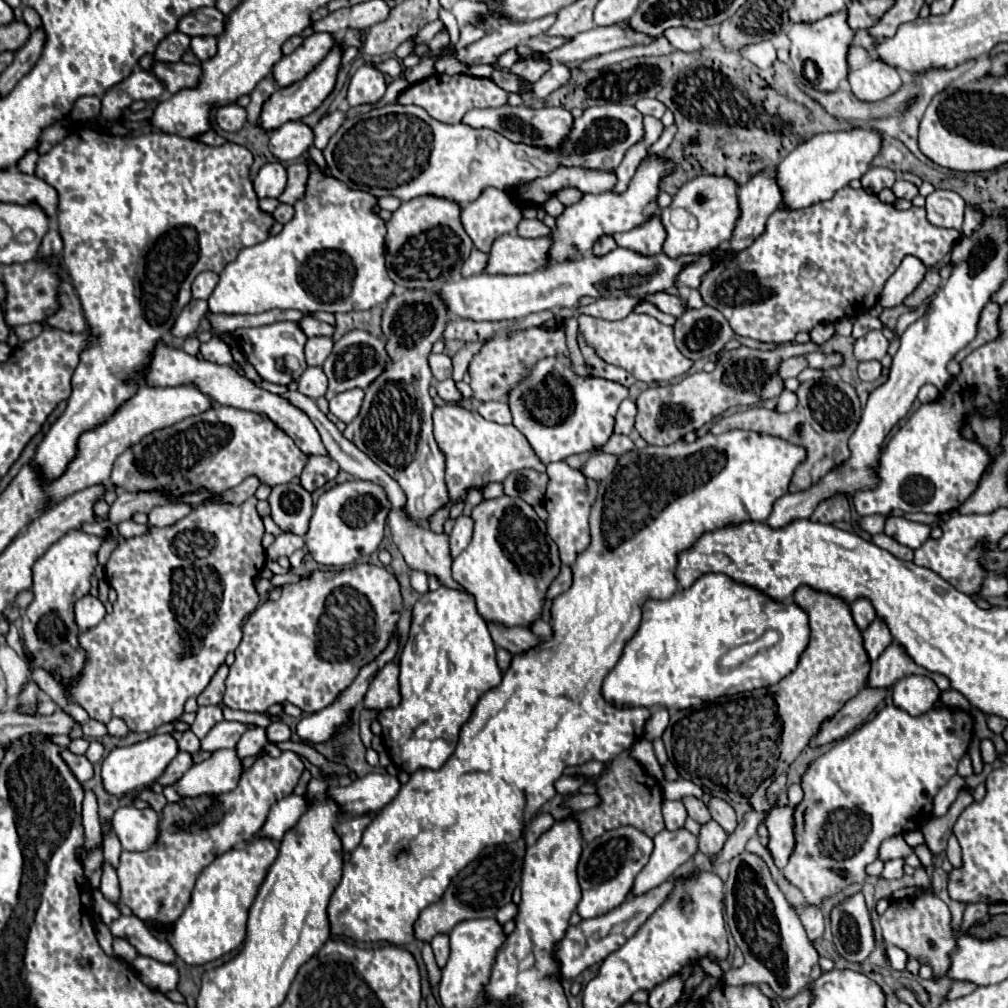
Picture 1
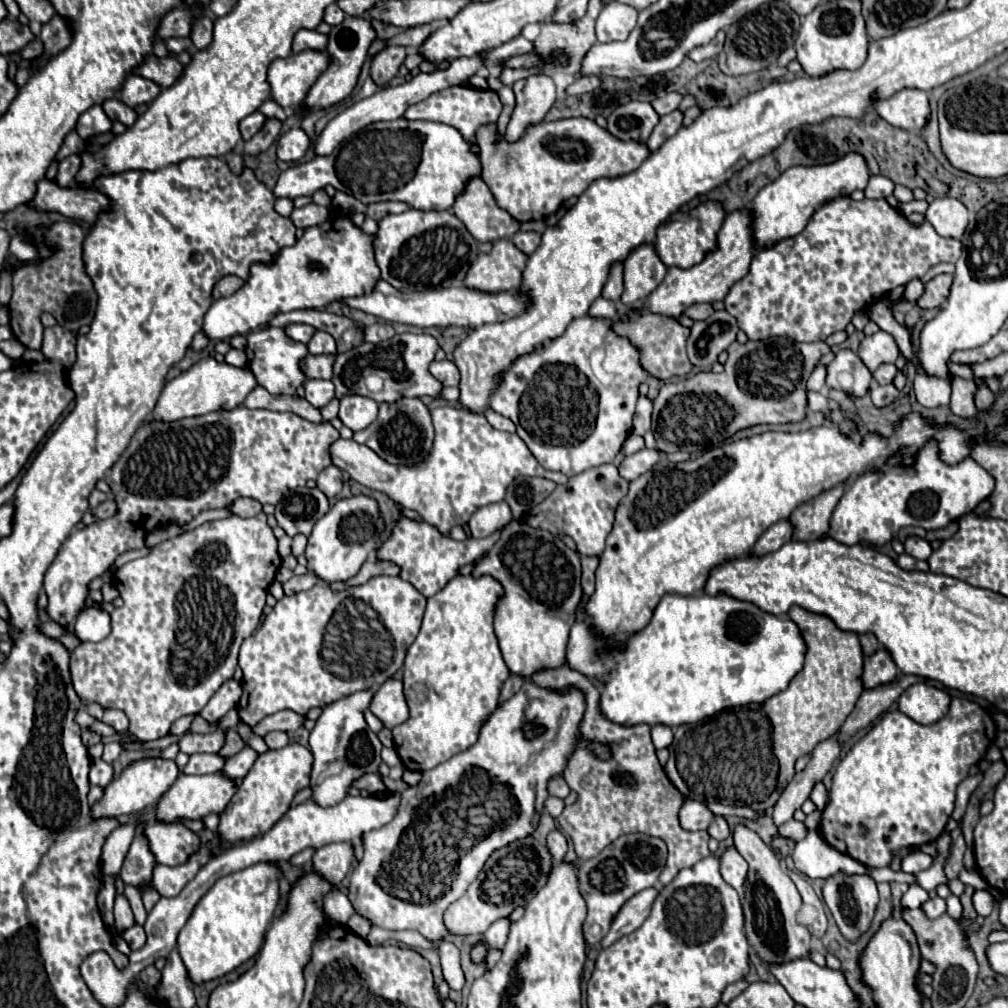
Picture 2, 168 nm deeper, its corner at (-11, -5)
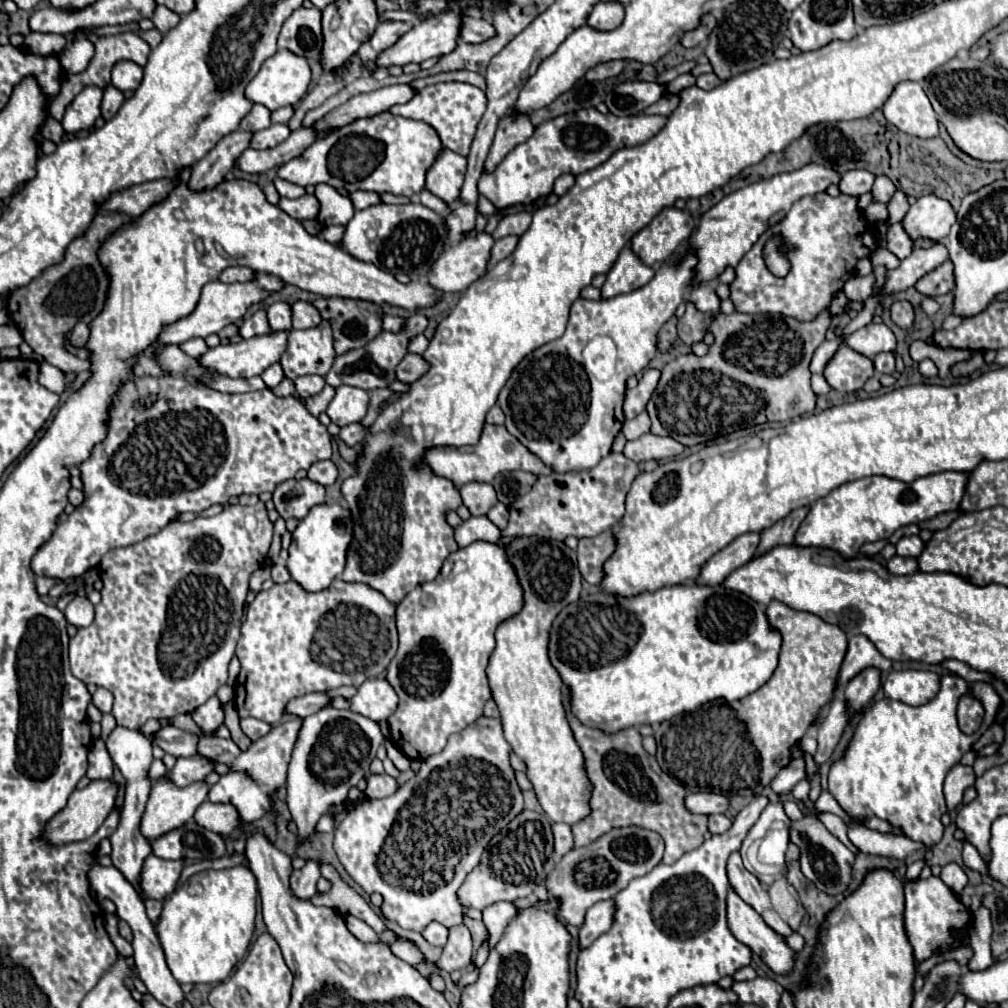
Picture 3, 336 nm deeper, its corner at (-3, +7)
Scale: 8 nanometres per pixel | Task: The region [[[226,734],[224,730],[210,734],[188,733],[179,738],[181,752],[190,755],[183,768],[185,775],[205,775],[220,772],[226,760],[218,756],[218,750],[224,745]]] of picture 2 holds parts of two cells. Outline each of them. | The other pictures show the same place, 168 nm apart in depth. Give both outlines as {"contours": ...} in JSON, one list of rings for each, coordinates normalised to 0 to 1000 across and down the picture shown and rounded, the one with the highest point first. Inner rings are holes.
{"contours":[[[[222,724],[208,726],[208,728],[187,727],[178,732],[178,742],[180,746],[190,749],[196,747],[216,747],[216,744],[222,739],[224,728]]],[[[196,747],[188,749],[188,755],[182,762],[184,769],[203,769],[218,766],[224,754],[216,750],[216,747]]]]}

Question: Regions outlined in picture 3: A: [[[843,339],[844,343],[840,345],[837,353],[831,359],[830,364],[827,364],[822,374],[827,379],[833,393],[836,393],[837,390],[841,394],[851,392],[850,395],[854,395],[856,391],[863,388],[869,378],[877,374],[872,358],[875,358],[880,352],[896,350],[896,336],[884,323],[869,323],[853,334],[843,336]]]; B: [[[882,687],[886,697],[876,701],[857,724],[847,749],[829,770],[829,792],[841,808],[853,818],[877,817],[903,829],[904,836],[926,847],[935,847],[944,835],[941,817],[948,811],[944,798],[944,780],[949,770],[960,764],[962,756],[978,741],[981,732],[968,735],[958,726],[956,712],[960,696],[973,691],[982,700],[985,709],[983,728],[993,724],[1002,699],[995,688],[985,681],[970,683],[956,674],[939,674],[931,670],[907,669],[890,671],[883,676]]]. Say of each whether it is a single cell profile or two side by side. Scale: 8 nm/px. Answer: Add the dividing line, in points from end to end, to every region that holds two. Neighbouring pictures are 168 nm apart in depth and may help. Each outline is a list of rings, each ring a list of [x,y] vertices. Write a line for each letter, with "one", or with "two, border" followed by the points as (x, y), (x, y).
A: two, border (843, 343), (857, 351), (871, 359)
B: two, border (940, 677), (936, 693), (919, 705), (911, 705), (886, 697)

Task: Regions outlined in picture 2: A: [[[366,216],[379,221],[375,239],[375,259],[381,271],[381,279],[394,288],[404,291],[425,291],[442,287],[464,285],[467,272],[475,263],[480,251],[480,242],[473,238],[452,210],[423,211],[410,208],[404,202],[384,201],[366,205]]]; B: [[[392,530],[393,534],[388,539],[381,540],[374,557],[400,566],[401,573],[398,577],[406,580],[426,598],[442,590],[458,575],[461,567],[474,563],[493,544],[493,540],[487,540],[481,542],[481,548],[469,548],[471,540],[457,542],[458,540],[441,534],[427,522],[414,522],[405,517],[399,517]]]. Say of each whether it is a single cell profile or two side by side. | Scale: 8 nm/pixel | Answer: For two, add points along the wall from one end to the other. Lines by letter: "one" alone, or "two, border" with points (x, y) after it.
A: two, border (409, 208), (398, 213), (389, 213), (379, 221)
B: one

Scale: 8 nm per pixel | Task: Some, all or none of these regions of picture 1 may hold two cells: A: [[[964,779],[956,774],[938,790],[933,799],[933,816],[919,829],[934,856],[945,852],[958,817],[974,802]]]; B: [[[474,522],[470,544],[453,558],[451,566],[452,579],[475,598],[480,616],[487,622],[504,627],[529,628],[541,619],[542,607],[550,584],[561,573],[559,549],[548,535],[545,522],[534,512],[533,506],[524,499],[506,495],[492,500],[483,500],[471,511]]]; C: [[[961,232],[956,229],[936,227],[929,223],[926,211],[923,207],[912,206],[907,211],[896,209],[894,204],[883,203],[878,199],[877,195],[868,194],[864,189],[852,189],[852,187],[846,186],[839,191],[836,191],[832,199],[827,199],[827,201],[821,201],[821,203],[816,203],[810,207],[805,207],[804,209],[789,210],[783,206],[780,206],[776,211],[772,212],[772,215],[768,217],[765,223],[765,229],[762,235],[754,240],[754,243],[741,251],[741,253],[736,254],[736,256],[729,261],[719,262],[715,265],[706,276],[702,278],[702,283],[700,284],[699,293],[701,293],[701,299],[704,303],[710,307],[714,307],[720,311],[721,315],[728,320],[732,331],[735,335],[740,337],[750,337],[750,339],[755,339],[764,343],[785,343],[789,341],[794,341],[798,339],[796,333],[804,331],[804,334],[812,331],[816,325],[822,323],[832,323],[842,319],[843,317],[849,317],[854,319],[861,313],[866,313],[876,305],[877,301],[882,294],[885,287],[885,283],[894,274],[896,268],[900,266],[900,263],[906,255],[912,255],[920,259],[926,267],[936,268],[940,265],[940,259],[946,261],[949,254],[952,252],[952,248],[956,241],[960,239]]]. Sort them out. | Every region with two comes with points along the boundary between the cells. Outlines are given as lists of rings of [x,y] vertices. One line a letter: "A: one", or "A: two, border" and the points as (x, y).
A: two, border (965, 787), (957, 794), (943, 815), (933, 816)
B: one
C: one

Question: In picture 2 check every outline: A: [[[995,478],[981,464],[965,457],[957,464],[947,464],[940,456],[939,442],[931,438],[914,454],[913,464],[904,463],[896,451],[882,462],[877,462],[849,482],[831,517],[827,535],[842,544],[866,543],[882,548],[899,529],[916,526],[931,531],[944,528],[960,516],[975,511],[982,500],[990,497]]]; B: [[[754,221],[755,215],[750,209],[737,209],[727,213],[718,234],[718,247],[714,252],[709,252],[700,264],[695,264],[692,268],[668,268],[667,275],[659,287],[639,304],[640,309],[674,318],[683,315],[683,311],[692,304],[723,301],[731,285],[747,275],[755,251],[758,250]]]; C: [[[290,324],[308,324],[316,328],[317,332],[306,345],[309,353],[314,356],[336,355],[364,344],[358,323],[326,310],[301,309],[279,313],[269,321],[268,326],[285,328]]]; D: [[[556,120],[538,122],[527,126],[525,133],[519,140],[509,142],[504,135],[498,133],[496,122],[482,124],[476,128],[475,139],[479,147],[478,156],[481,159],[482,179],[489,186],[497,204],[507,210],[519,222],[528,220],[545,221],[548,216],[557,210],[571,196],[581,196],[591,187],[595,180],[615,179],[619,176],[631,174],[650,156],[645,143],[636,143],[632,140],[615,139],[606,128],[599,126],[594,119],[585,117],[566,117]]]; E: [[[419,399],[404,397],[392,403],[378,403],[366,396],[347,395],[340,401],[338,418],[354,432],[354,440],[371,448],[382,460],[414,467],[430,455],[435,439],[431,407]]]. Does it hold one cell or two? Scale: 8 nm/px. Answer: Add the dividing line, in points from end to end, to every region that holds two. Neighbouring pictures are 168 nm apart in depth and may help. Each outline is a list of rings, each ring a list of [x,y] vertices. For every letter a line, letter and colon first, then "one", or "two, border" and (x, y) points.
A: one
B: one
C: two, border (317, 330), (326, 331), (332, 337), (337, 352)
D: one
E: two, border (379, 403), (377, 415), (373, 421), (354, 433)

